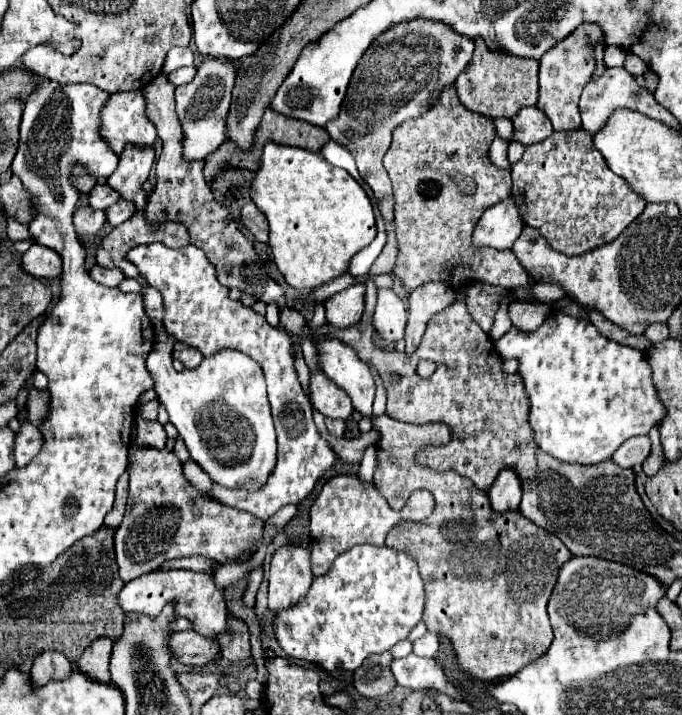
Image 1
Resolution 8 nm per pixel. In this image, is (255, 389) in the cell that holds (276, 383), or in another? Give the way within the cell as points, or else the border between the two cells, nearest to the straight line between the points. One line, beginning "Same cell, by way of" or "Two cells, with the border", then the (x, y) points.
Two cells, with the border (204, 358), (214, 356), (221, 350), (239, 350), (239, 352), (250, 356), (262, 368), (278, 444), (277, 465), (275, 467)

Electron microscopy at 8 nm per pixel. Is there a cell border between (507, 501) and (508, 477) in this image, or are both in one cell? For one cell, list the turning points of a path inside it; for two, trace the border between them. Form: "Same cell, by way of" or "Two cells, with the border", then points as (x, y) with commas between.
Same cell, by way of (508, 491)

